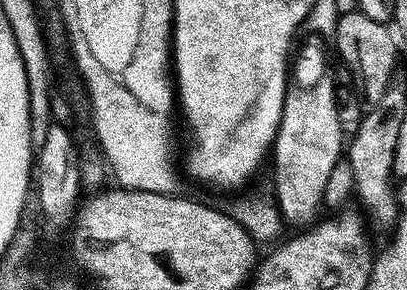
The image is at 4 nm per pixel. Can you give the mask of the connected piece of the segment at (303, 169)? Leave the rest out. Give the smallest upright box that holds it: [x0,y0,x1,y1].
[272,35,346,227]

